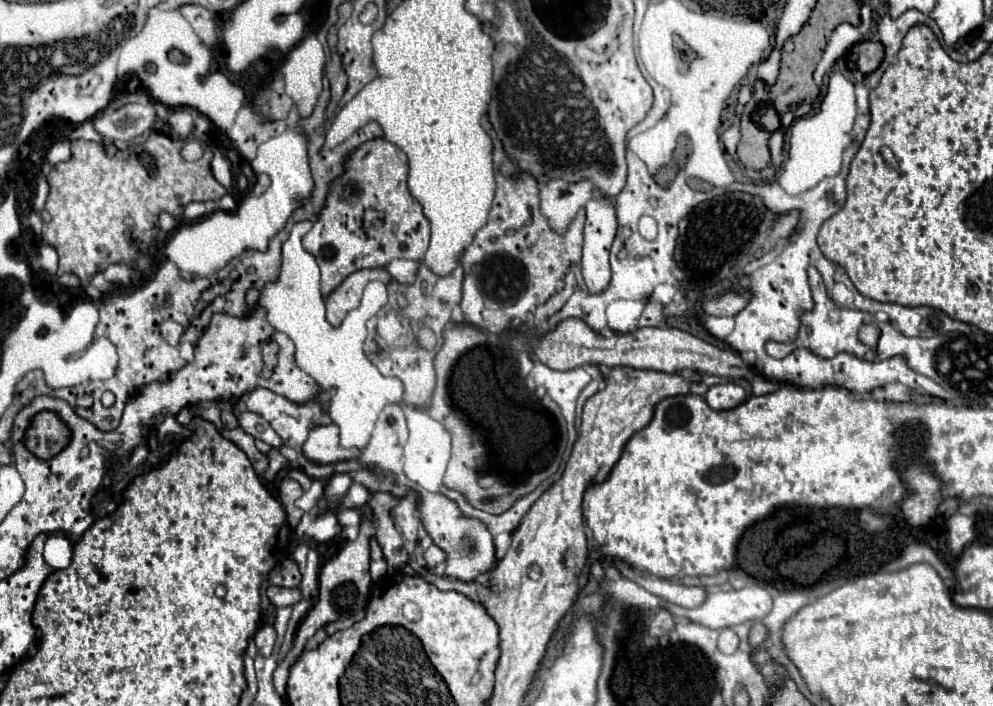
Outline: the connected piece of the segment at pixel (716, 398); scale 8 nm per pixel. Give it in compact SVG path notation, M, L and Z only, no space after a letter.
M719 383L719 385L711 385L707 389L707 395L705 395L705 401L709 403L711 409L733 409L737 407L743 399L745 399L745 391L743 387L735 385L735 383Z

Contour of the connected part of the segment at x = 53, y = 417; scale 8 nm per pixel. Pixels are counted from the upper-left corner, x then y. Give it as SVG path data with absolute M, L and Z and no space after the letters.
M41 411L37 417L33 417L29 429L25 431L25 447L37 459L47 461L69 445L69 437L69 427L65 421L61 421L61 417L57 417L57 413Z

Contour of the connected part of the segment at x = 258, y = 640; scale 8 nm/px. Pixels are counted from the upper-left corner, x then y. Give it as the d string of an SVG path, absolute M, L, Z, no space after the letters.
M263 625L263 627L255 633L253 641L255 641L255 645L257 645L257 651L259 651L263 657L269 657L269 655L271 655L275 637L277 637L277 633L275 633L275 629L273 629L271 625Z

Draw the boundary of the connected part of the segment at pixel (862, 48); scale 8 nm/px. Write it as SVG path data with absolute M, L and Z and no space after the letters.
M861 41L853 45L851 49L851 61L855 61L855 67L867 75L879 67L883 61L883 45L879 41Z

